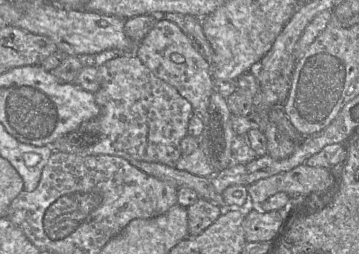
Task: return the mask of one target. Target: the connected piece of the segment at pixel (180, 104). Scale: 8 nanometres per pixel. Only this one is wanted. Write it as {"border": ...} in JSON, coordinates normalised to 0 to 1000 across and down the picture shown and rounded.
{"border":[[[329,213],[318,232],[295,244],[290,256],[270,264],[279,287],[279,346],[262,366],[262,386],[276,417],[276,449],[228,484],[212,512],[192,520],[173,539],[153,551],[145,567],[134,571],[142,579],[148,598],[181,598],[203,602],[214,610],[315,610],[359,630],[393,630],[407,638],[448,642],[474,657],[487,657],[490,638],[504,618],[504,551],[521,531],[524,484],[532,453],[540,445],[535,413],[526,398],[513,390],[496,358],[468,327],[435,303],[396,244],[376,220],[376,213]]]}

